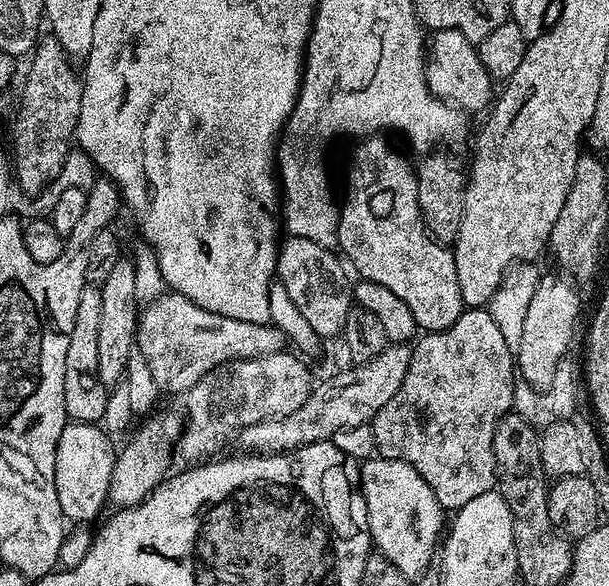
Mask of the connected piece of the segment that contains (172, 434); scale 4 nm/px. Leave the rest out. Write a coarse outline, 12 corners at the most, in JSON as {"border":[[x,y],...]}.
{"border":[[150,417],[117,450],[109,504],[139,505],[167,480],[183,418]]}

